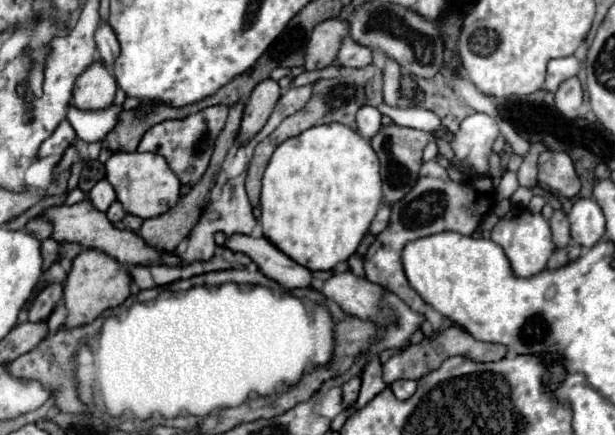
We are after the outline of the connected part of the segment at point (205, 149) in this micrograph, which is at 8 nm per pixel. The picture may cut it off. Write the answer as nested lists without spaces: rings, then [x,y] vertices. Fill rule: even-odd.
[[[213,105],[199,113],[189,115],[185,119],[157,123],[143,135],[143,141],[139,143],[137,151],[139,153],[159,153],[167,161],[171,171],[177,175],[177,179],[183,185],[193,187],[203,177],[203,173],[209,165],[209,159],[211,159],[213,147],[215,147],[215,139],[225,125],[227,113],[229,113],[227,105]]]

